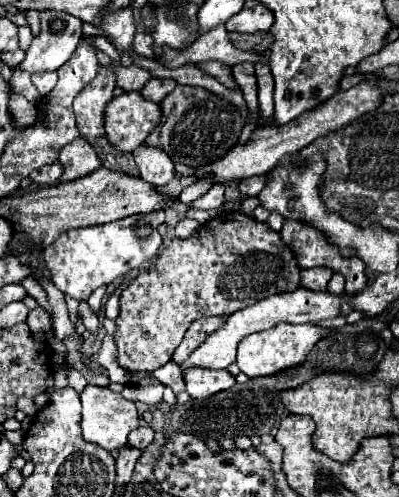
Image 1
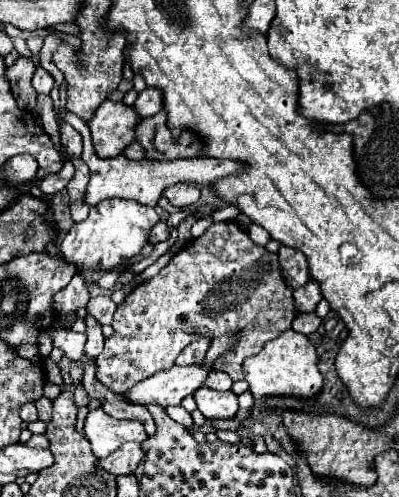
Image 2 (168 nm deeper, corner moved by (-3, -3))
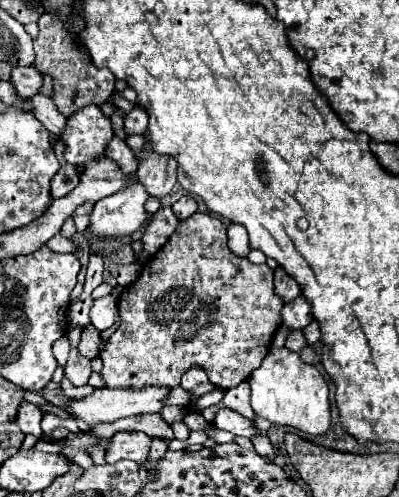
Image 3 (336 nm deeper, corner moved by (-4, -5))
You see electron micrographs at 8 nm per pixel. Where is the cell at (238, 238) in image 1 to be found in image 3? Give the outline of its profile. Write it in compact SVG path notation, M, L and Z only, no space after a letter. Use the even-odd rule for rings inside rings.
M193 213L189 219L185 219L179 229L169 237L169 241L155 253L155 259L151 259L149 263L143 265L139 279L125 287L123 293L119 295L119 317L121 323L117 327L117 331L107 339L101 359L103 359L103 369L101 369L101 377L105 381L105 385L109 389L141 389L147 385L165 385L165 387L177 387L179 379L183 375L183 371L187 371L187 367L191 365L199 365L207 371L209 381L219 387L219 389L231 389L237 387L241 381L247 381L247 377L251 375L251 371L255 367L259 367L259 363L263 361L263 357L267 355L269 347L271 347L271 339L275 335L275 331L281 327L281 309L285 305L283 299L279 299L279 295L275 293L275 285L273 285L273 271L267 265L253 265L247 257L237 257L235 253L231 253L231 249L227 247L227 227L217 219L211 217L209 213Z

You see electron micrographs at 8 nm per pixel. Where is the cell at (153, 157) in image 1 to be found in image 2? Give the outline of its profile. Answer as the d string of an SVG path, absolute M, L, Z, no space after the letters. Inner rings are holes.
M178 183L176 187L168 187L164 191L164 197L174 205L174 207L192 207L198 197L200 197L200 191L194 187L194 185L182 185Z

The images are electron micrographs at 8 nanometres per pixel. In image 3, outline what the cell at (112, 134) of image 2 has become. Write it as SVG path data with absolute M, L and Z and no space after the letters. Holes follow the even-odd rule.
M97 105L83 107L79 115L67 119L67 131L63 133L67 145L65 159L79 167L91 159L103 157L113 135L111 117L105 117Z

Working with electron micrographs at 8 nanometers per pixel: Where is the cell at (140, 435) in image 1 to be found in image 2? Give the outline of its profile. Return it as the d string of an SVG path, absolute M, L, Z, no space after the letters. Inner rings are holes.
M126 443L118 451L114 451L110 457L100 459L98 467L106 469L110 475L120 477L120 475L132 475L142 461L142 449L138 443Z

